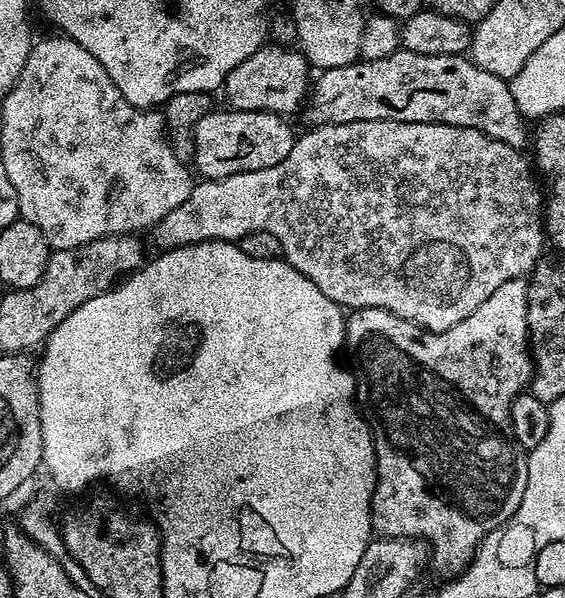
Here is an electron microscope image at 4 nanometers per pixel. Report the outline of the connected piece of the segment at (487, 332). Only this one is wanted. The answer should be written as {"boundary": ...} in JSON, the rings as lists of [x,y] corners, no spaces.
{"boundary":[[[525,277],[513,278],[472,316],[464,316],[460,324],[452,324],[447,330],[432,331],[423,330],[414,325],[413,322],[406,322],[400,316],[388,312],[384,308],[360,308],[349,311],[346,320],[346,345],[345,353],[350,354],[349,365],[352,367],[354,376],[354,389],[356,391],[356,402],[362,411],[363,418],[370,425],[370,431],[374,437],[374,451],[376,452],[376,468],[378,479],[374,485],[374,496],[370,501],[370,516],[372,526],[383,538],[420,538],[429,546],[428,558],[442,576],[457,576],[469,566],[474,554],[484,539],[490,534],[501,531],[510,517],[520,508],[520,500],[524,500],[524,488],[528,484],[528,464],[526,463],[527,451],[516,440],[514,425],[510,419],[510,409],[516,400],[516,396],[523,393],[530,385],[530,379],[534,373],[534,363],[530,353],[530,333],[528,332],[528,282]]]}

